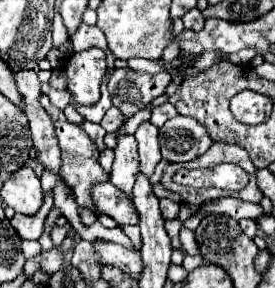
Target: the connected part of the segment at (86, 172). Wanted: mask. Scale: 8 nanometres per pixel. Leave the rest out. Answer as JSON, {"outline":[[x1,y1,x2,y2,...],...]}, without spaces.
{"outline":[[42,96,40,98,42,106,46,108,46,112,50,114,52,122,54,122,54,128,56,128,56,136,58,136,58,142,60,142,60,152,62,152,62,166,60,166,60,176,64,178,64,182,72,188,74,196,76,196,76,202,80,208,88,208,88,210,94,210,94,204,92,204,92,186,98,184,98,182,108,182,110,180,110,174,102,170,100,162,98,162,98,148,96,144,88,138,88,134,76,126,76,124,70,124,66,120,66,116,62,114,62,110,56,110,48,96]]}

